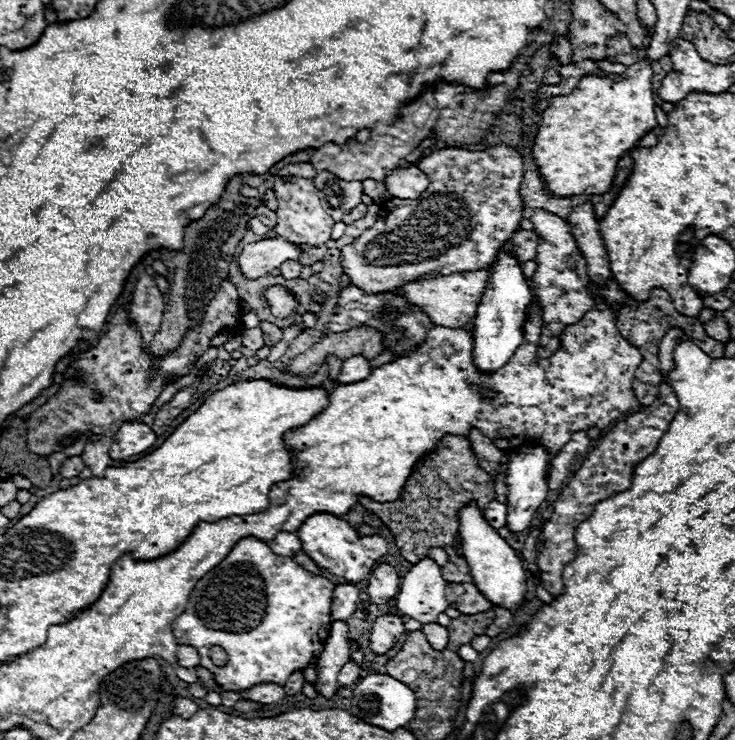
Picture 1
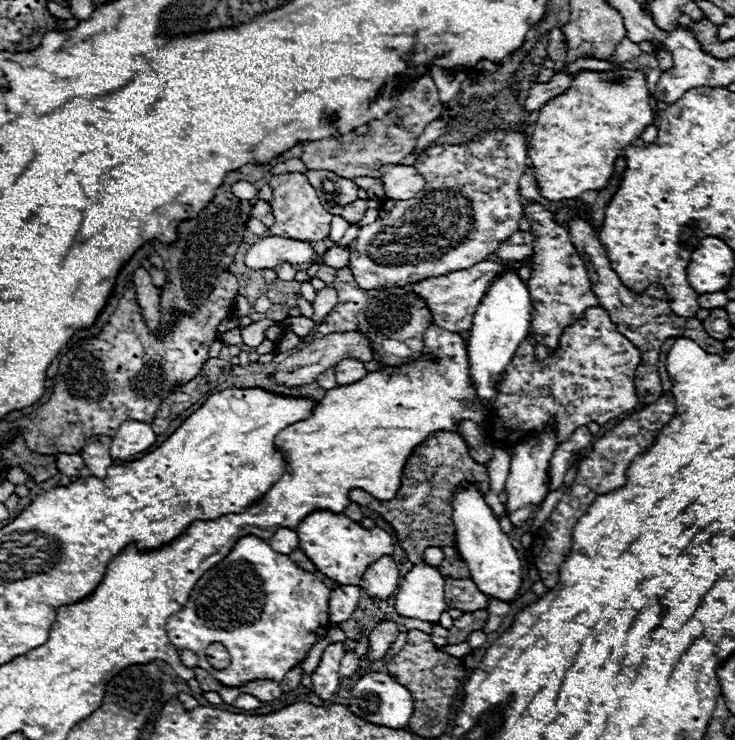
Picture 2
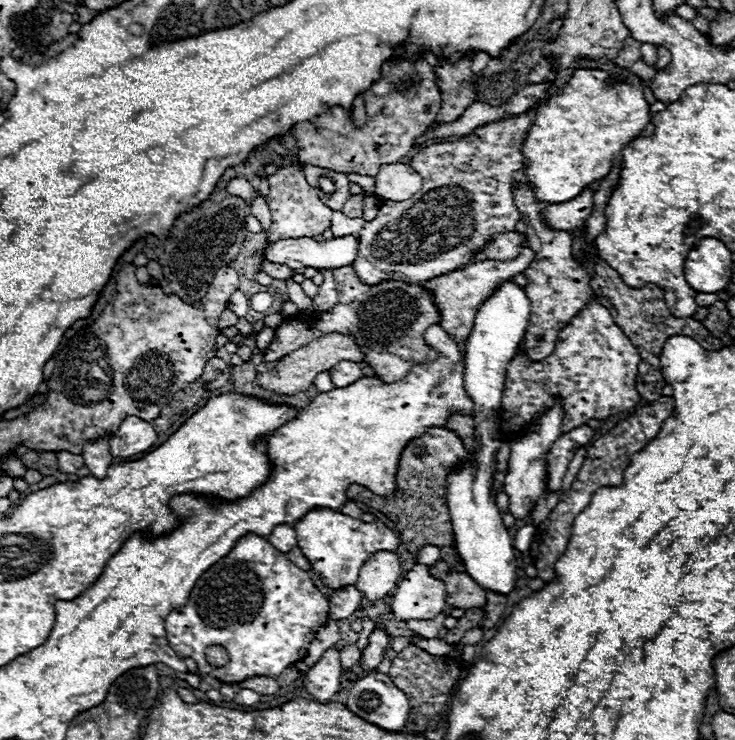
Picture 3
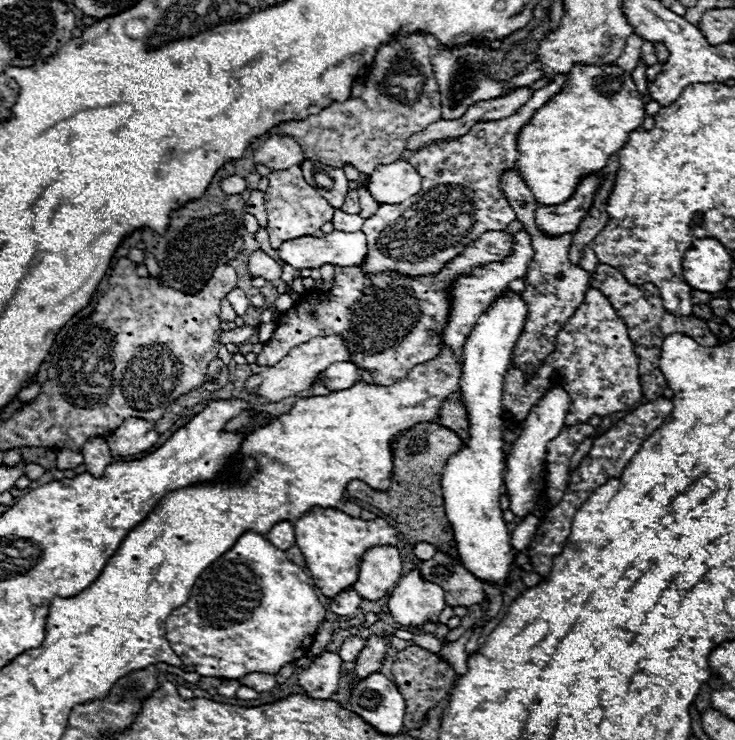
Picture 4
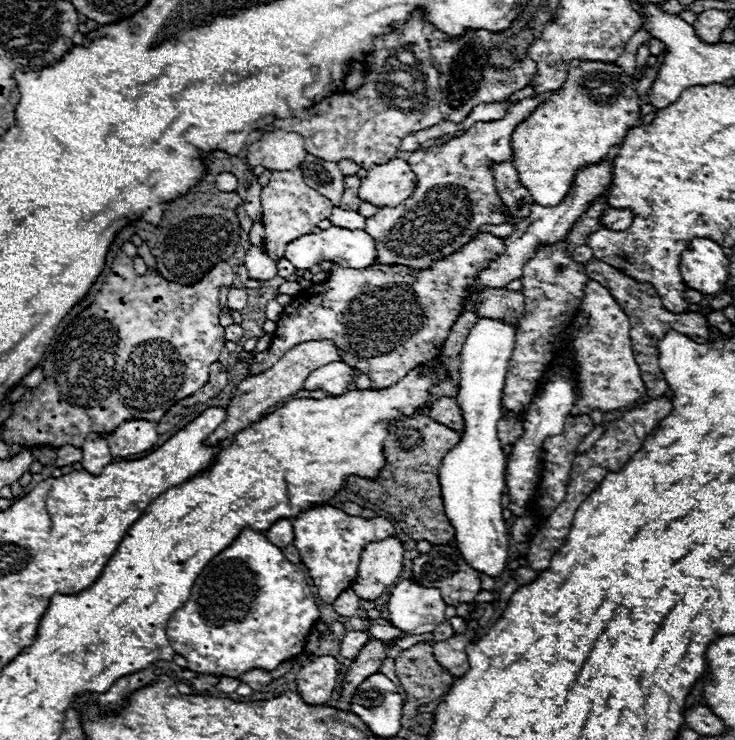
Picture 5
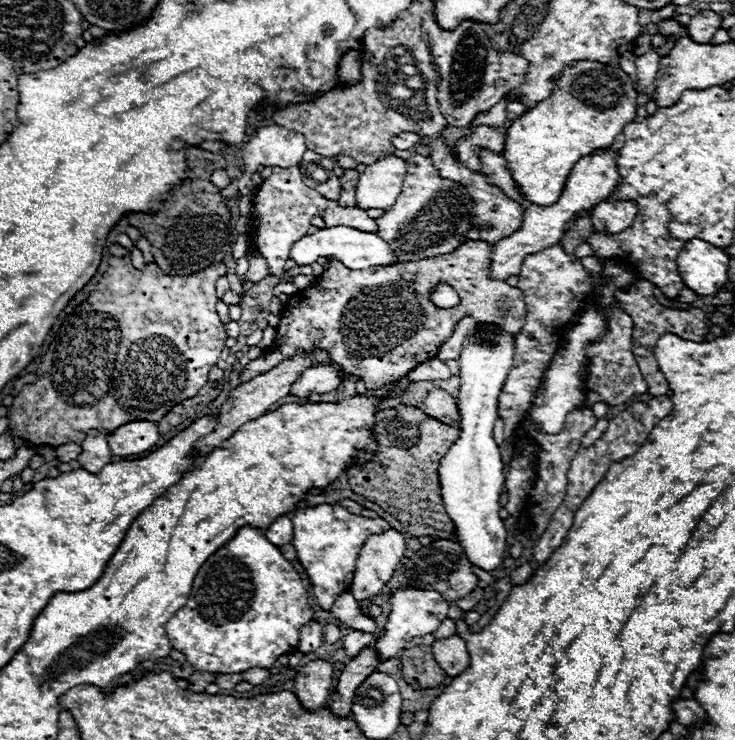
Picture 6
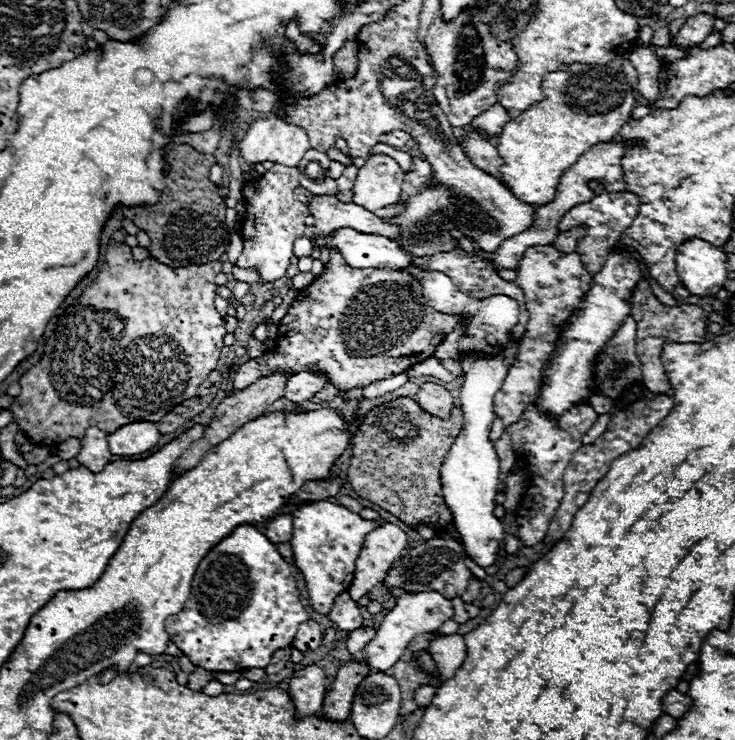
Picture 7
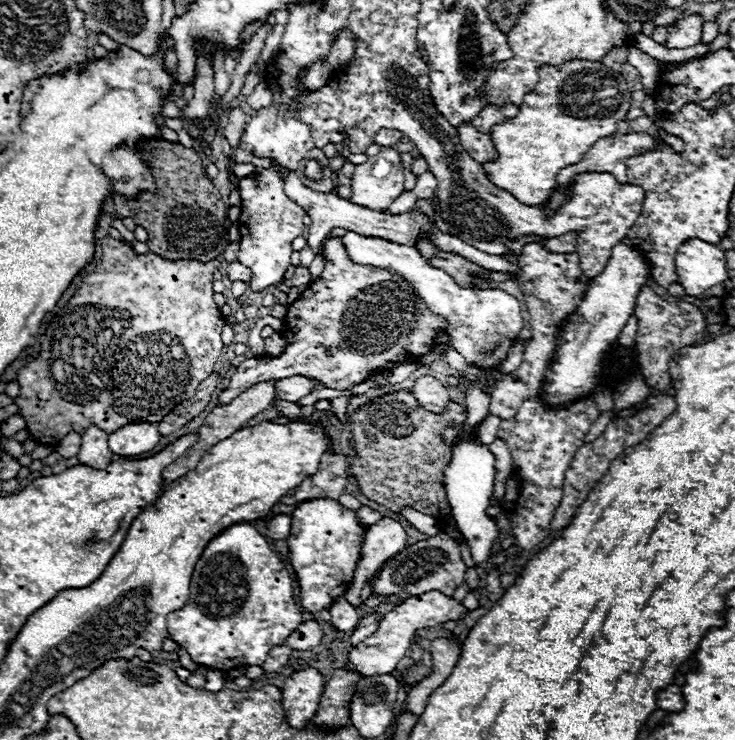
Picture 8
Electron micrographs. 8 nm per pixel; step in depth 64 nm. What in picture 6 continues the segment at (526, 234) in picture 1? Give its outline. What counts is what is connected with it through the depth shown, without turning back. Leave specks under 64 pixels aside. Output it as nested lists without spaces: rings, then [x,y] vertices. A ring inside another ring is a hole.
[[[468,240],[446,256],[368,270],[350,270],[338,260],[330,260],[328,270],[310,288],[298,290],[284,306],[274,344],[244,366],[240,382],[268,372],[300,348],[326,348],[332,354],[330,362],[340,364],[348,376],[362,378],[368,390],[378,390],[390,382],[398,382],[418,364],[436,358],[436,352],[464,316],[474,316],[478,322],[494,322],[512,336],[518,334],[526,316],[524,294],[506,282],[490,280],[492,248],[494,244],[484,240]],[[440,282],[452,284],[460,296],[456,308],[436,308],[430,300],[432,288]],[[418,304],[424,312],[418,312]],[[480,304],[492,308],[480,308]]]

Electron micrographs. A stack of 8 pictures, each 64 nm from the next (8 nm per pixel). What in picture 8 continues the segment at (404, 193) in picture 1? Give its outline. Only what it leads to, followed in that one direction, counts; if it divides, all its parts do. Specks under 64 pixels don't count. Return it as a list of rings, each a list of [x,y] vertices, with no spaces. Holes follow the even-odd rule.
[[[384,148],[376,156],[368,158],[364,164],[356,166],[352,176],[352,204],[360,204],[372,210],[386,210],[404,192],[404,170],[394,148]]]

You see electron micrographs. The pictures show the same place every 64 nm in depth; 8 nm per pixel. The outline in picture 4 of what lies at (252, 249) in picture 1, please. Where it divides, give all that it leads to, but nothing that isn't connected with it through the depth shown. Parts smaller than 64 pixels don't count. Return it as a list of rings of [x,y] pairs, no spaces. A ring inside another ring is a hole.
[[[330,232],[322,238],[316,236],[302,236],[300,240],[288,240],[288,244],[278,248],[280,260],[290,264],[296,270],[302,268],[320,268],[324,264],[332,266],[360,266],[366,254],[366,238],[362,232]]]

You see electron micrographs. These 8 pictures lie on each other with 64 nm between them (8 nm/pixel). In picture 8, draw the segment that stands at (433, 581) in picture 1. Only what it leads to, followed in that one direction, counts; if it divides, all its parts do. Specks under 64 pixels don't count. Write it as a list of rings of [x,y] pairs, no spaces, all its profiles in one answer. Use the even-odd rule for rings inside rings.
[[[436,590],[418,594],[418,596],[410,596],[398,608],[394,608],[380,620],[380,626],[372,636],[368,636],[358,648],[350,650],[348,666],[356,668],[362,676],[390,674],[392,670],[396,670],[398,662],[404,658],[410,640],[416,636],[416,632],[420,628],[432,628],[432,626],[440,626],[448,620],[460,620],[460,616],[464,612],[466,612],[466,608],[462,604],[458,604],[454,598],[448,598]]]

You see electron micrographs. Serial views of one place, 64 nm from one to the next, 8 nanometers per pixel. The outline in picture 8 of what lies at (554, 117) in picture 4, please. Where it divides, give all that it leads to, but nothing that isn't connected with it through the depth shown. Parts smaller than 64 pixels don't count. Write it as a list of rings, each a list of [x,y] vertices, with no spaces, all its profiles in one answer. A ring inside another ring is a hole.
[[[574,60],[568,64],[556,66],[542,66],[540,68],[540,82],[536,84],[536,90],[526,94],[524,104],[518,112],[518,116],[508,118],[504,124],[496,124],[492,128],[492,142],[498,152],[496,162],[488,162],[482,168],[490,174],[490,180],[514,194],[522,204],[528,206],[540,206],[544,204],[556,186],[556,174],[572,164],[580,162],[580,156],[586,154],[596,140],[604,136],[616,134],[616,124],[626,120],[628,110],[632,108],[632,96],[628,90],[628,84],[622,74],[614,72],[612,68],[602,66],[600,62],[588,62],[588,60]]]

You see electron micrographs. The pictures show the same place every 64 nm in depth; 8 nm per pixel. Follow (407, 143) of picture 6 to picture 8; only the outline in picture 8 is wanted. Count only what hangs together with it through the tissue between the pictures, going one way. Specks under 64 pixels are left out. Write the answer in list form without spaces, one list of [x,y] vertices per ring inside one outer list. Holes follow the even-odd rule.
[[[380,130],[378,134],[376,134],[376,144],[380,144],[380,146],[394,146],[394,144],[398,144],[400,142],[400,138],[402,138],[404,134],[402,132],[398,132],[398,130]]]

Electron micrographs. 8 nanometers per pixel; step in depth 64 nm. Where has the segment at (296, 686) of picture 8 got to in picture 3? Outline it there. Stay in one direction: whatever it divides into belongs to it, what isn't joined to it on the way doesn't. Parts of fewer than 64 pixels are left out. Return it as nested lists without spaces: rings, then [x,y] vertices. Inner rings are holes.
[[[334,646],[328,648],[322,658],[308,670],[308,674],[304,676],[304,686],[306,690],[318,700],[318,702],[328,702],[340,686],[340,674],[342,674],[342,666],[340,666],[340,650],[336,650]]]

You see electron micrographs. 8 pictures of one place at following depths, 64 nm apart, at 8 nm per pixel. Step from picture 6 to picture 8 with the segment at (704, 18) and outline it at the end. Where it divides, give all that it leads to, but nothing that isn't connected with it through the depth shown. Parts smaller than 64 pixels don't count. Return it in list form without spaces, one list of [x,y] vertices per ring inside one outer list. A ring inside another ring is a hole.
[[[688,16],[668,26],[668,40],[664,46],[668,48],[690,48],[702,40],[702,26],[706,20],[700,16]]]

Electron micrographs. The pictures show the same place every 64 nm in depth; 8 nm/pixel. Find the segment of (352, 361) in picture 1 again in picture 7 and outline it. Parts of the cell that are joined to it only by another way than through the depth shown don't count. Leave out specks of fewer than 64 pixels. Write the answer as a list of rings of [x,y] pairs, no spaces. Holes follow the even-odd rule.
[[[302,370],[298,374],[294,374],[284,390],[284,398],[300,404],[308,398],[312,398],[314,394],[318,394],[320,390],[324,390],[328,384],[328,378],[324,374],[316,374],[310,370]]]

